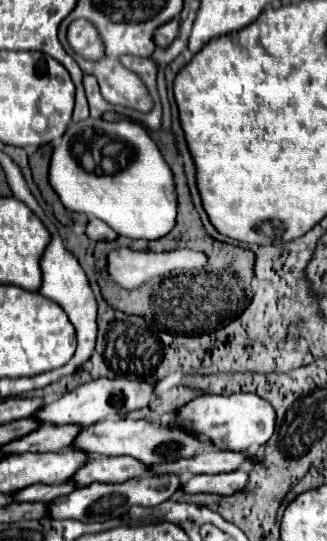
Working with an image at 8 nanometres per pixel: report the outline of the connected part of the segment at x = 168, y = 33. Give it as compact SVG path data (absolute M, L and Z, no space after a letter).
M176 17L174 21L168 21L168 25L158 27L158 29L156 29L156 35L154 35L154 41L156 41L156 45L166 47L166 45L172 43L176 37L178 37L178 17Z

